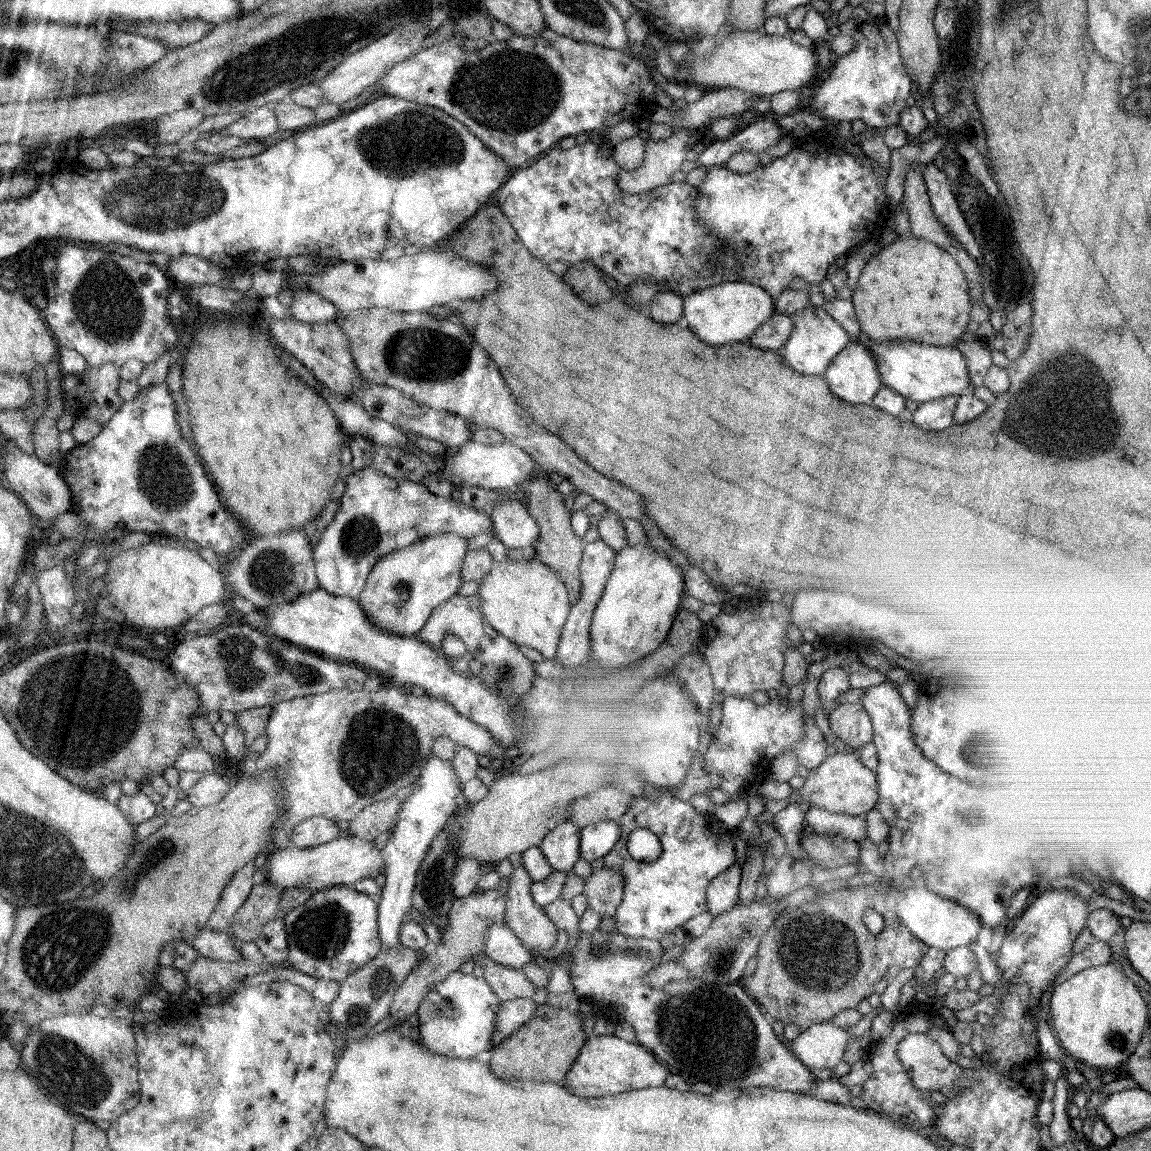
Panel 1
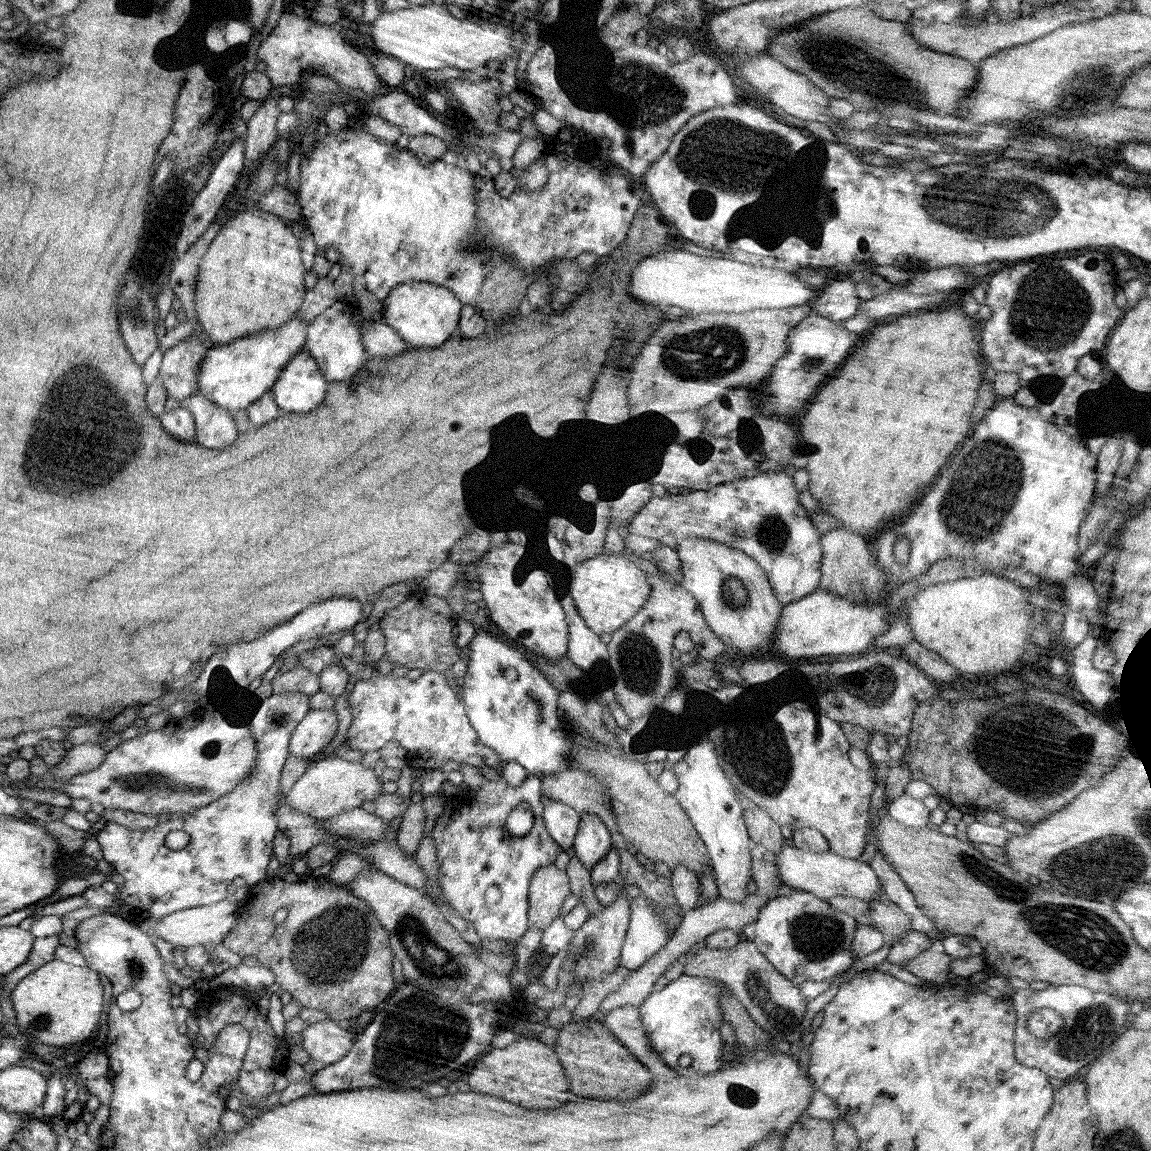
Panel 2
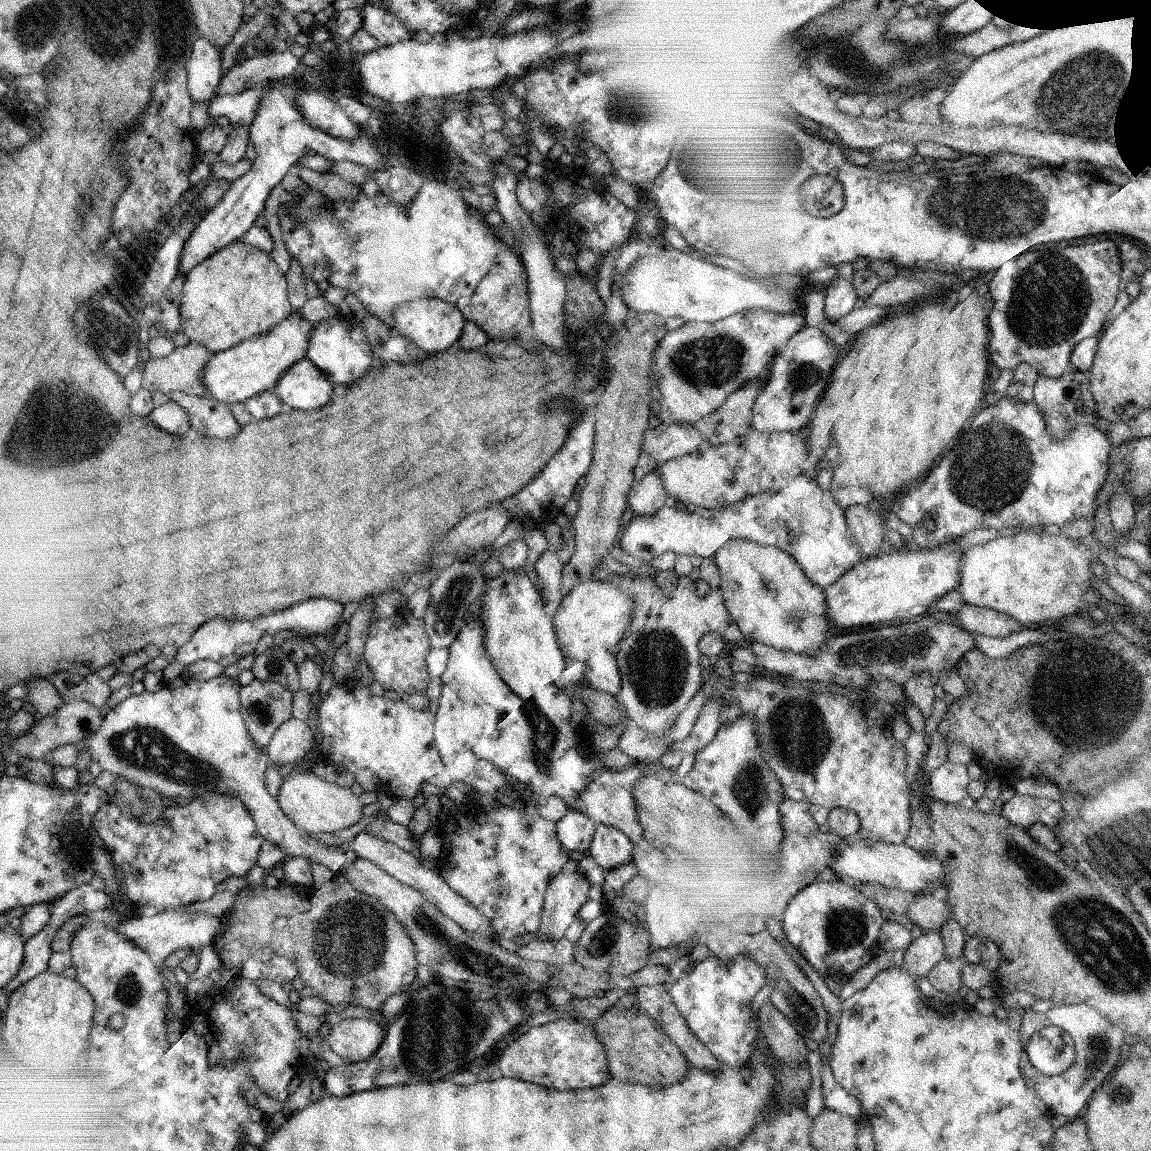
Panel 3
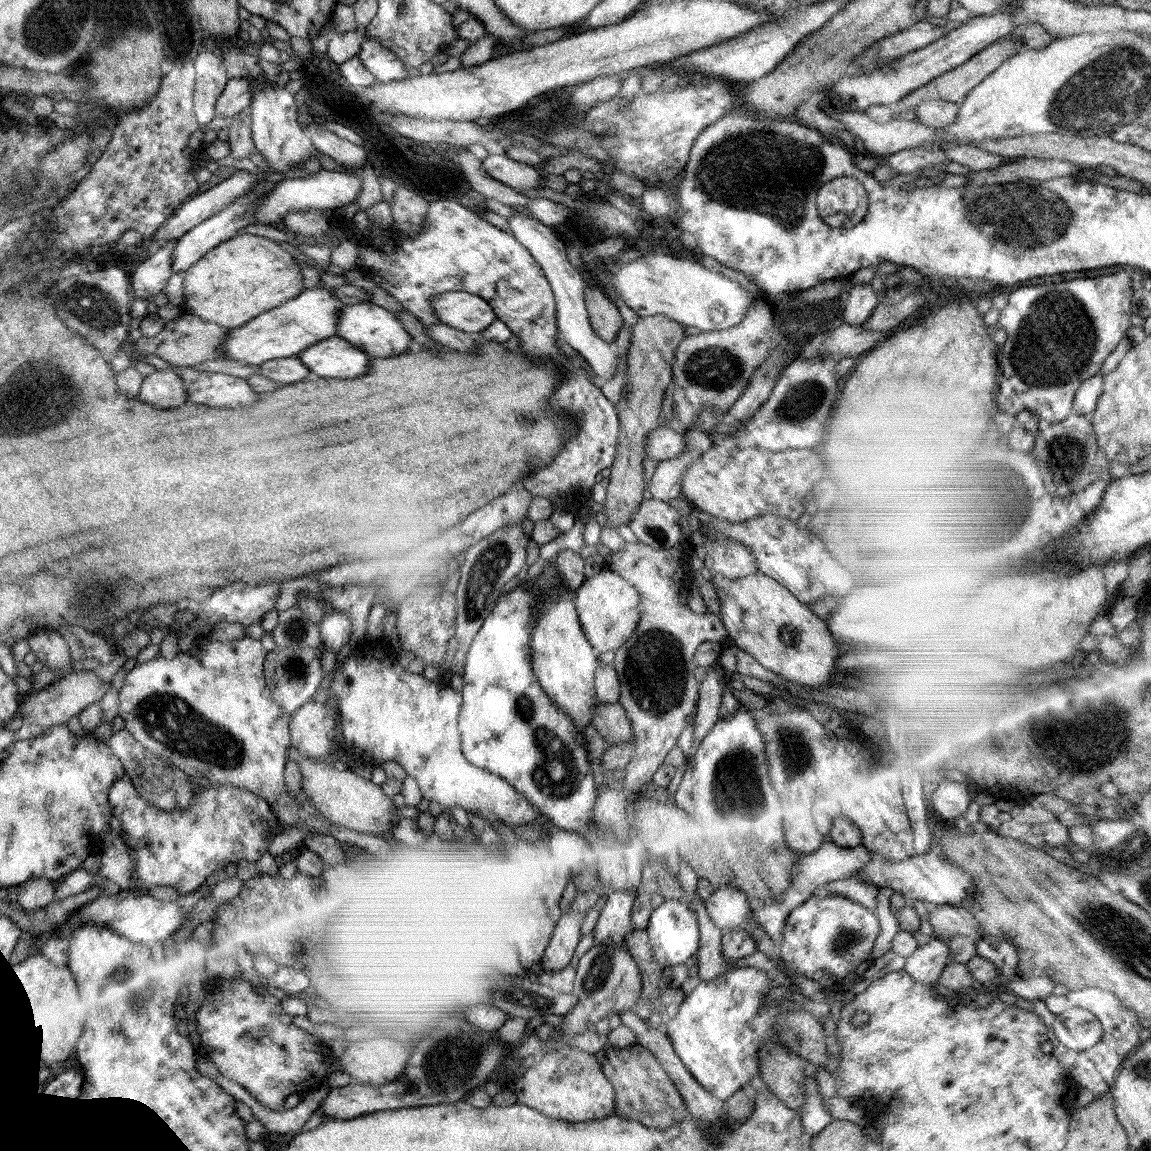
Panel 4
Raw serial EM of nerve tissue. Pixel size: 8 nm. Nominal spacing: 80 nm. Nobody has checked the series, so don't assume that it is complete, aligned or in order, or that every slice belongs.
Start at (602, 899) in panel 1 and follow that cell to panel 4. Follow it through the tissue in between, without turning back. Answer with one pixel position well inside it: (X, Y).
(566, 938)

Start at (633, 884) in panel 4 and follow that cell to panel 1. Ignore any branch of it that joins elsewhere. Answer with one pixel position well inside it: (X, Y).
(560, 848)

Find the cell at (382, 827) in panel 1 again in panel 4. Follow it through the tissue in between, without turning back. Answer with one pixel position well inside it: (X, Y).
(801, 832)

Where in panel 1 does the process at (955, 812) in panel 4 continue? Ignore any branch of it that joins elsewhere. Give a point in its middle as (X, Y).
(209, 790)

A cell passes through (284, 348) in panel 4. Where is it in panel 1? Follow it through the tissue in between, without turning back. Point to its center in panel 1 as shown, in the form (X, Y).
(917, 372)

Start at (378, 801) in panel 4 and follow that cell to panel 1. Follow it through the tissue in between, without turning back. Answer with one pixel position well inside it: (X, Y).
(839, 785)

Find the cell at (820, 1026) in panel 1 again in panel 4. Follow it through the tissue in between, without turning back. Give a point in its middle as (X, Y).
(376, 1061)

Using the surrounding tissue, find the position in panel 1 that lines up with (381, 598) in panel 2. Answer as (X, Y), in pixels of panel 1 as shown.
(775, 599)

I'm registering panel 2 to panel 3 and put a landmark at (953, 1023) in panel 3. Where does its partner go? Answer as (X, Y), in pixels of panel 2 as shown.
(941, 1009)

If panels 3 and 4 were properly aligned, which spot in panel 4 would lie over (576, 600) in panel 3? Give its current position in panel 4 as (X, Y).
(600, 584)

